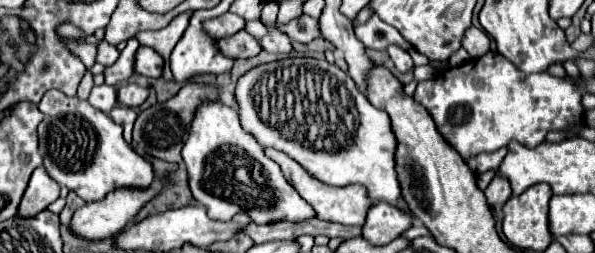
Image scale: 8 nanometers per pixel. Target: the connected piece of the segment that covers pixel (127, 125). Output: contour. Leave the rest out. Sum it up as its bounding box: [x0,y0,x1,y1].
[110,106,136,142]

